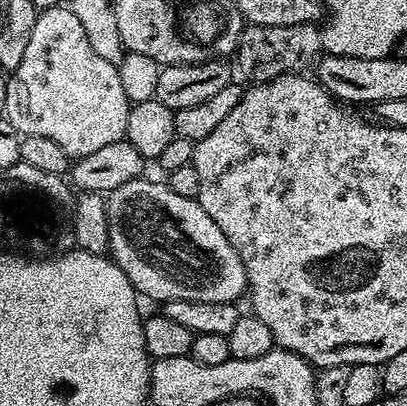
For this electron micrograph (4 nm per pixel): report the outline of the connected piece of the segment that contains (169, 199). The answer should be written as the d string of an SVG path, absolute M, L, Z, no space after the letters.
M141 176L130 180L130 184L122 184L122 188L114 188L107 191L108 210L106 209L106 232L107 243L110 244L112 251L110 257L118 268L122 268L122 272L130 280L130 284L136 290L137 295L153 298L157 304L173 302L174 300L194 300L195 302L231 302L237 301L236 297L243 295L246 290L246 279L244 277L244 261L240 259L240 254L226 240L226 236L218 224L214 224L214 220L210 220L210 216L206 216L206 212L201 208L199 202L195 198L187 198L186 196L178 196L178 192L174 192L163 181L151 182L148 176Z

